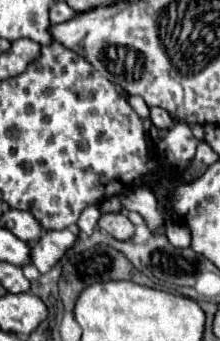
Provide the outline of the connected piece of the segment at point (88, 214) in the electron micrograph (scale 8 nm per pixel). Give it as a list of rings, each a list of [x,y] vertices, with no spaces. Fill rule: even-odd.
[[[89,205],[89,207],[87,207],[87,209],[83,209],[83,213],[79,215],[77,227],[79,227],[83,233],[91,235],[91,233],[93,233],[93,229],[97,227],[99,217],[101,217],[101,211],[99,211],[95,205]]]

